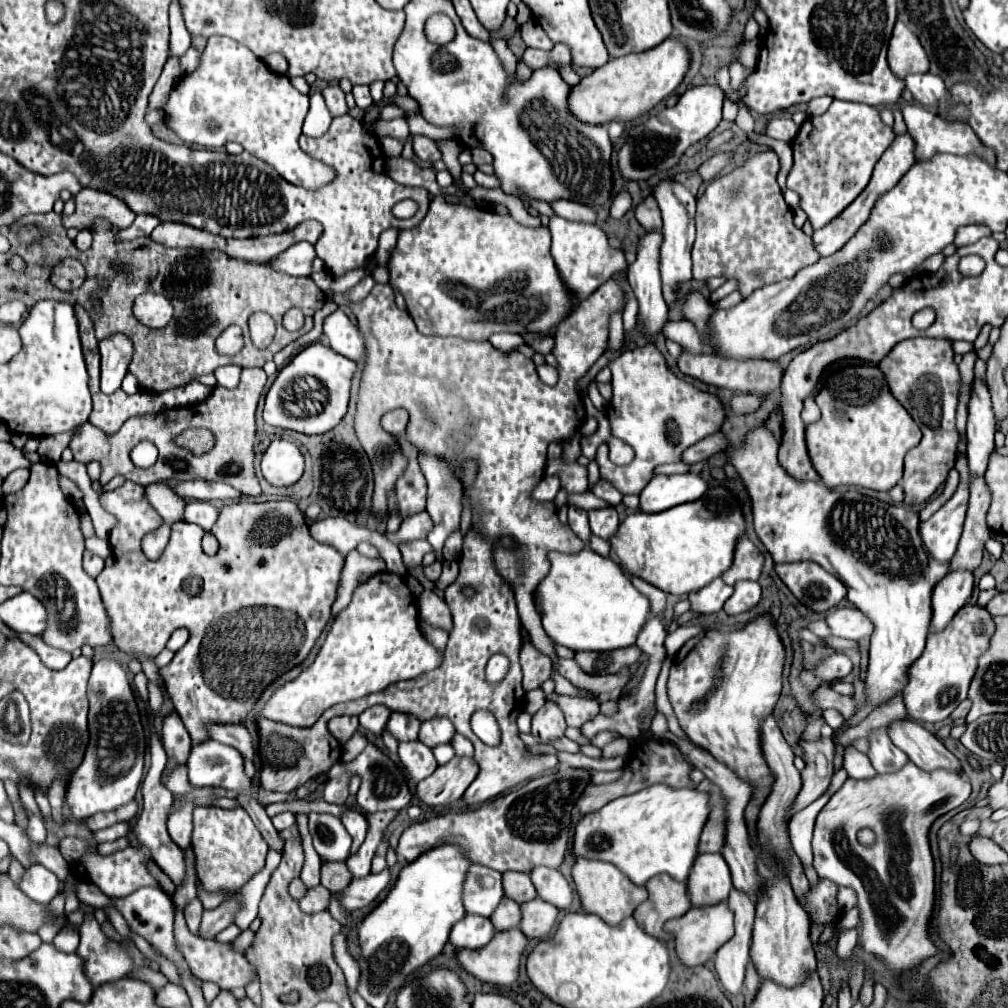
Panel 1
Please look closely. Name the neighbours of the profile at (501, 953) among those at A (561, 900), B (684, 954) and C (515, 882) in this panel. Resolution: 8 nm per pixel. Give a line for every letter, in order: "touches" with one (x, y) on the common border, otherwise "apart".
A: apart
B: apart
C: apart

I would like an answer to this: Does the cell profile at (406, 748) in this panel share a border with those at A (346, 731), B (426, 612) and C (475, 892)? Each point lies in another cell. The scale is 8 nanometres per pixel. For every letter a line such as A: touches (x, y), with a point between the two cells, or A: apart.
A: apart
B: apart
C: apart

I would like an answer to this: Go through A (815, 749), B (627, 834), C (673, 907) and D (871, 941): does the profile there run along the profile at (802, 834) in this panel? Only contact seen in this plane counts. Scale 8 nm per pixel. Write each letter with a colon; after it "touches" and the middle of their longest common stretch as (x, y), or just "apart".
A: touches (810, 803)
B: apart
C: apart
D: touches (813, 830)

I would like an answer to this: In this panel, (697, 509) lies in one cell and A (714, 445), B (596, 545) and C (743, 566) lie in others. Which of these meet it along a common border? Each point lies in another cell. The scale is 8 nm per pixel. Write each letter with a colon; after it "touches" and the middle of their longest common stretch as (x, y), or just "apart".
A: apart
B: touches (610, 548)
C: touches (732, 556)

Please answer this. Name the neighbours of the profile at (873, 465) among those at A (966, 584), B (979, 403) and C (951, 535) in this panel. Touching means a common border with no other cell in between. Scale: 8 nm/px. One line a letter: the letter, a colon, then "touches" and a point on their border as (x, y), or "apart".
A: apart
B: apart
C: apart

